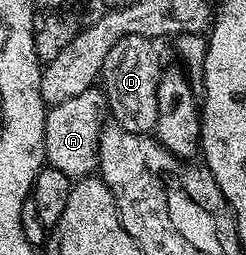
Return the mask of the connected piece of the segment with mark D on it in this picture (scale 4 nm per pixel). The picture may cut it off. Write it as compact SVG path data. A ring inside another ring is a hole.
M138 33L120 38L112 51L108 51L100 74L101 84L106 84L104 101L109 112L110 109L114 112L113 120L130 133L149 134L158 124L158 82L154 80L154 53L150 53L150 40L151 38L141 37Z

